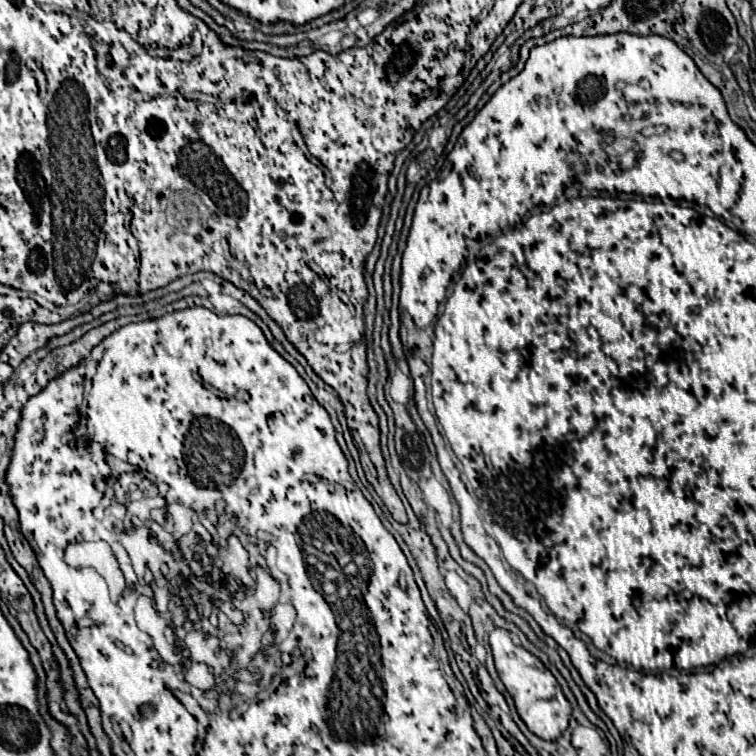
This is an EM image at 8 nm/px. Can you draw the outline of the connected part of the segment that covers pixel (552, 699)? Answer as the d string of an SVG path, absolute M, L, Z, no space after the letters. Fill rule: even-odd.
M494 629L490 633L490 647L494 653L494 663L502 683L506 685L508 693L514 697L516 709L522 721L528 725L532 733L542 739L556 739L560 737L570 721L572 707L562 693L562 687L554 679L554 675L544 667L544 663L526 651L522 645L514 645L510 633L506 629Z

